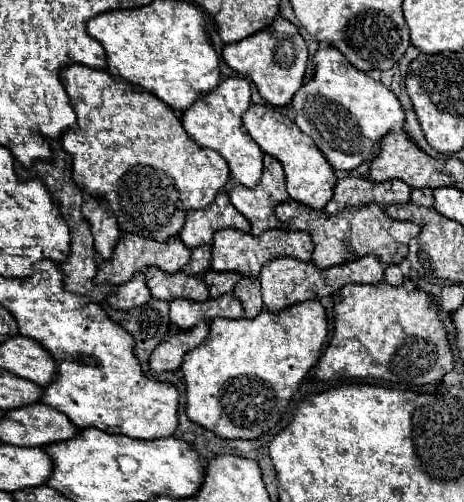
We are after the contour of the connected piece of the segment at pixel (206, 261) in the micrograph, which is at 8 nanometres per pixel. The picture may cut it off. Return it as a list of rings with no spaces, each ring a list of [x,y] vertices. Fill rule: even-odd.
[[[204,244],[204,246],[198,246],[198,248],[192,250],[192,258],[190,258],[190,262],[182,268],[182,272],[202,276],[202,274],[210,268],[210,258],[212,258],[210,246],[206,246],[206,244]]]

